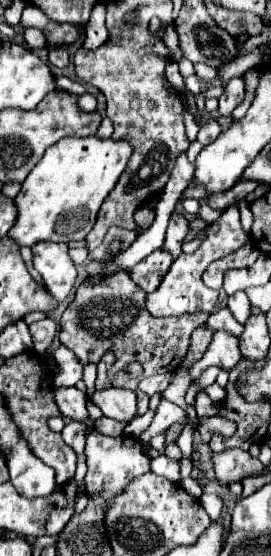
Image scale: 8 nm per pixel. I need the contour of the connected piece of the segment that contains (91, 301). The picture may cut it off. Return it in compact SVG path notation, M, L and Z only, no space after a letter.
M117 271L99 281L85 279L75 299L69 303L61 317L61 343L75 353L79 363L85 367L89 363L99 363L107 351L115 353L115 363L111 369L113 387L131 385L123 375L123 367L127 361L141 361L145 373L173 373L189 351L189 341L179 339L179 335L191 335L195 331L195 323L199 323L199 313L189 313L181 317L153 317L145 307L145 291L129 279L127 271Z

